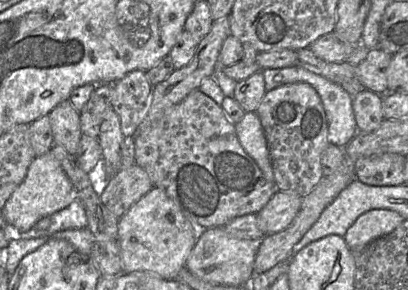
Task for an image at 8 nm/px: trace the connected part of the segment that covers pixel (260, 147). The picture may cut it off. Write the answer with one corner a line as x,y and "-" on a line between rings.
256,111
245,112
244,117
235,124
235,128
242,148
255,161
265,179
274,183
267,141

